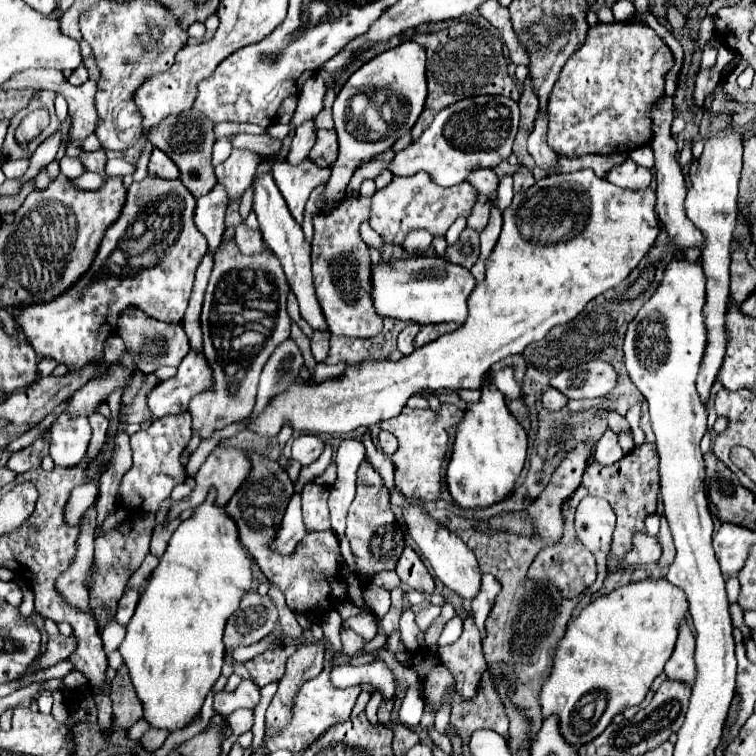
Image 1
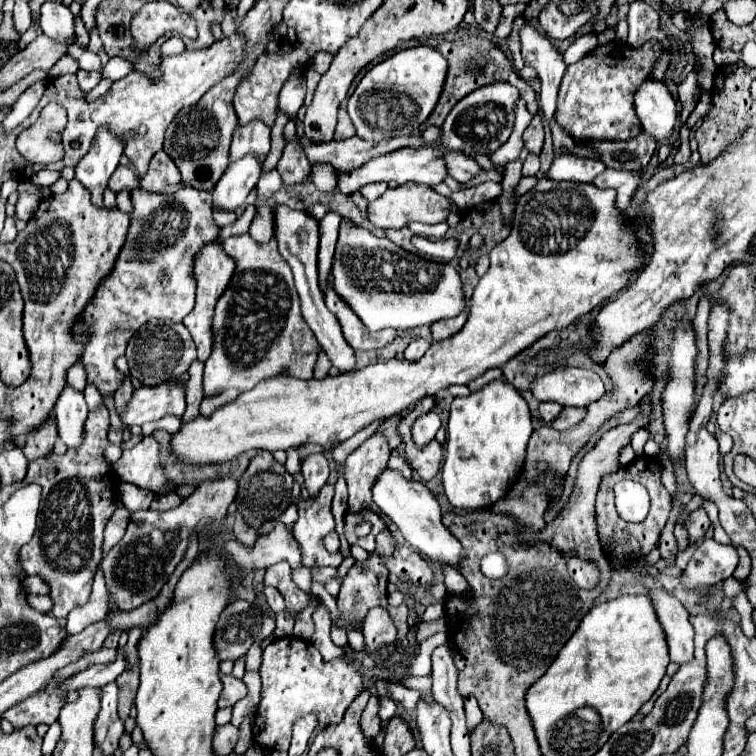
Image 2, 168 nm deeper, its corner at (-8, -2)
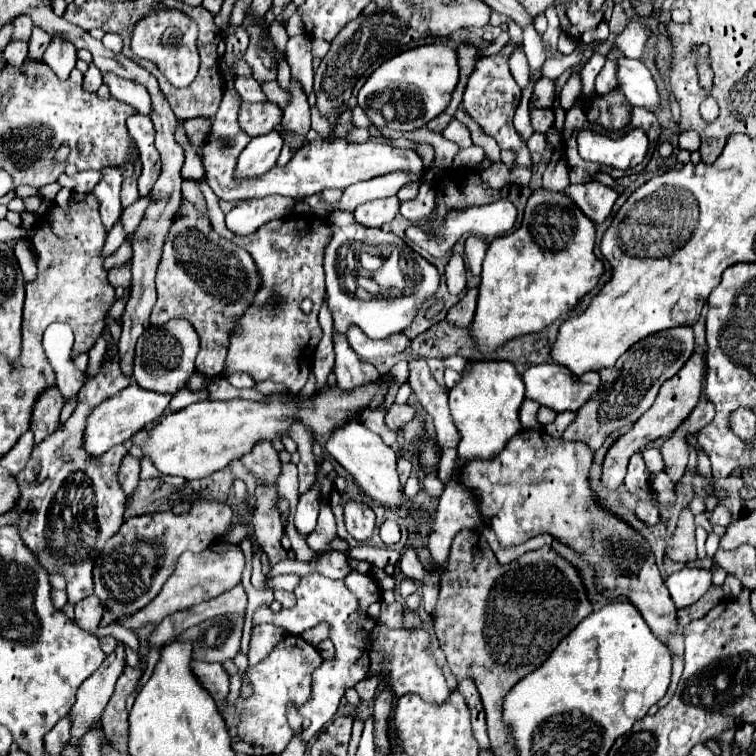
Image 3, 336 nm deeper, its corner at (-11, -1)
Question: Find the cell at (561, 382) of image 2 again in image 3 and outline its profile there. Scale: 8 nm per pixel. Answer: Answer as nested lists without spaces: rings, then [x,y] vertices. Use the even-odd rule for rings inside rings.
[[[537,364],[531,366],[531,370],[525,370],[523,374],[523,382],[525,382],[525,396],[553,408],[555,412],[563,412],[563,410],[579,410],[593,394],[599,392],[601,386],[601,378],[597,372],[585,372],[583,376],[575,376],[569,368],[561,366],[561,364]]]

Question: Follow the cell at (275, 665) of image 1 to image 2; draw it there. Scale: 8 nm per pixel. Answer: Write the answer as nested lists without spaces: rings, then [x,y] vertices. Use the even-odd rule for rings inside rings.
[[[294,635],[274,639],[264,647],[258,673],[262,677],[262,693],[254,719],[254,743],[266,751],[288,751],[292,723],[306,713],[314,713],[320,727],[340,723],[348,705],[364,689],[362,677],[348,663],[341,658],[324,661],[310,641]]]

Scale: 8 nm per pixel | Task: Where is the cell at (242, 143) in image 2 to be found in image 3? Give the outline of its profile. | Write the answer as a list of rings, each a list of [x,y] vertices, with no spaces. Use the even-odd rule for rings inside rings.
[[[273,102],[265,104],[241,104],[241,114],[239,114],[239,126],[241,130],[255,138],[267,132],[273,132],[275,126],[281,122],[283,110],[275,106]]]

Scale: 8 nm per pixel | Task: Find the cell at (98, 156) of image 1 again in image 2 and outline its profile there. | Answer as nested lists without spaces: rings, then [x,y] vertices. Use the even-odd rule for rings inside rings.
[[[118,165],[118,169],[114,171],[114,175],[110,177],[110,185],[108,187],[118,195],[120,191],[132,193],[132,189],[136,189],[140,185],[138,185],[138,177],[134,175],[132,169],[128,169],[124,165]]]

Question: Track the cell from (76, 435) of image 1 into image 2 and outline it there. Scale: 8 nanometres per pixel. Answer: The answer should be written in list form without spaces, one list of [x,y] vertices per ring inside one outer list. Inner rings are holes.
[[[66,385],[54,405],[54,415],[56,415],[60,439],[68,447],[80,445],[84,435],[84,419],[88,415],[88,407],[82,391],[76,391],[70,385]]]

